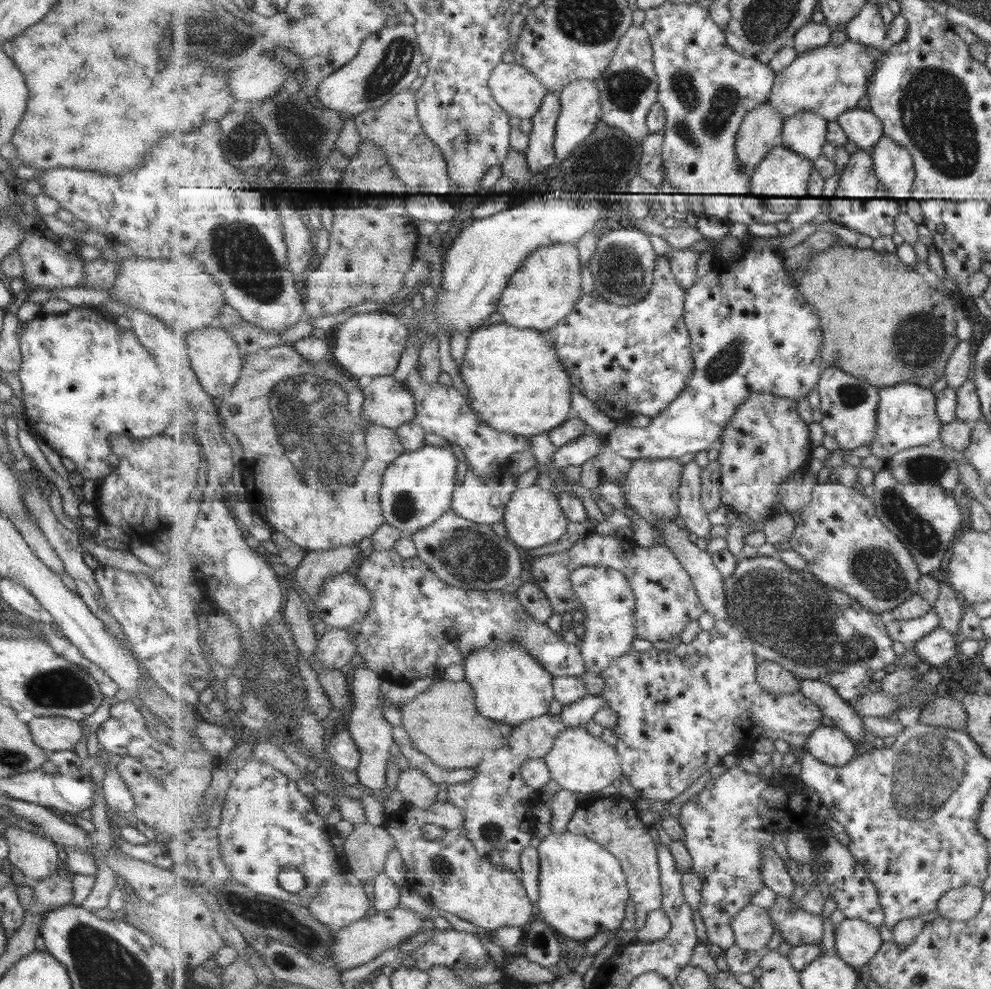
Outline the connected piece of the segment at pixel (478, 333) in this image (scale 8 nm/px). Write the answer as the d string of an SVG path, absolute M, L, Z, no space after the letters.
M505 322L477 328L468 335L468 349L459 367L462 380L468 386L466 397L482 422L500 430L521 435L536 436L561 426L574 415L571 375L559 358L557 349L543 332L534 328L519 328Z

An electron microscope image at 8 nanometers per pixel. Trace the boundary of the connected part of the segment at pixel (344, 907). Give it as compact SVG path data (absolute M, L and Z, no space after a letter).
M350 871L332 876L309 908L317 920L335 932L351 927L373 912L372 901L365 894L363 882Z

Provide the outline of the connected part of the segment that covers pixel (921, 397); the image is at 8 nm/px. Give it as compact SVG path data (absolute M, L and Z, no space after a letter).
M910 383L883 387L878 406L877 438L869 446L873 455L890 460L895 454L915 446L938 445L942 427L943 422L936 411L936 394L931 389Z

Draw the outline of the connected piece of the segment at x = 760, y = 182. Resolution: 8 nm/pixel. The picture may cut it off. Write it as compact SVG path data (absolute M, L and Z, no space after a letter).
M778 144L753 170L752 194L769 197L766 201L777 214L793 214L798 211L799 198L808 195L809 181L816 165L796 150Z

